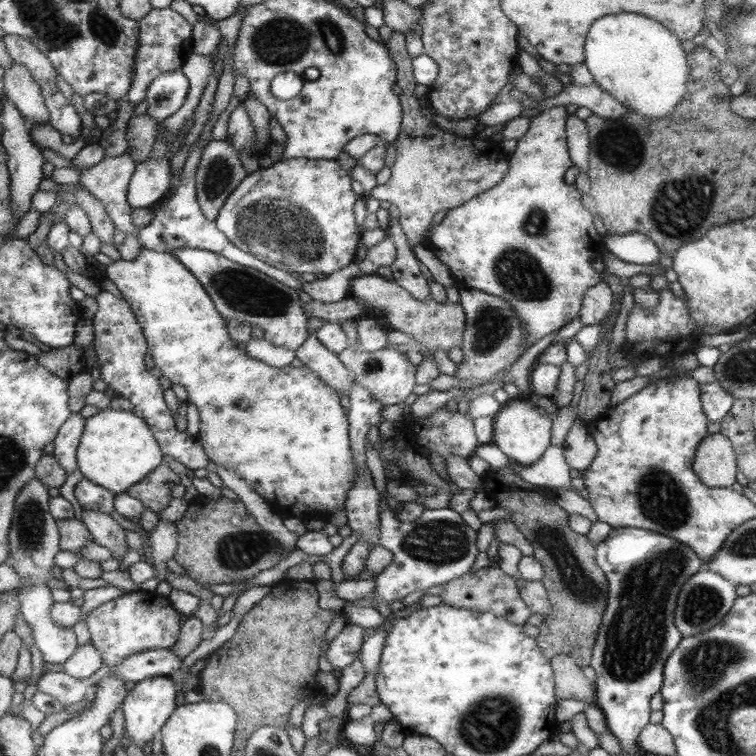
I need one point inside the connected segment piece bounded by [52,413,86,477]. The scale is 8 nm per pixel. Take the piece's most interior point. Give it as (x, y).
(66, 443)

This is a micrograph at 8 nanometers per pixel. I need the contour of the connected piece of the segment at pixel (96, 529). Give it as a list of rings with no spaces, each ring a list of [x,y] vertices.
[[[81,509],[81,522],[90,531],[92,541],[98,546],[111,550],[114,554],[112,558],[119,560],[119,564],[121,564],[120,560],[129,548],[124,540],[125,530],[117,521],[109,514]]]

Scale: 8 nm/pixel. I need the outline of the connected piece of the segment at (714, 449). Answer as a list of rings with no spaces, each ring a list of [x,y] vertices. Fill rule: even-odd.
[[[718,433],[703,438],[694,456],[693,470],[711,489],[731,488],[736,483],[737,454],[730,440]]]

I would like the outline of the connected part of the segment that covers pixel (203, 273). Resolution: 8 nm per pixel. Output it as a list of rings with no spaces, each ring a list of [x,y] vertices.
[[[179,248],[171,250],[171,255],[178,259],[187,270],[194,274],[202,283],[202,289],[210,295],[218,313],[228,322],[233,320],[248,322],[249,325],[263,330],[263,339],[273,345],[295,350],[307,340],[309,334],[306,330],[308,316],[299,300],[296,290],[277,282],[262,271],[253,270],[231,262],[223,255],[208,250],[193,248]]]

